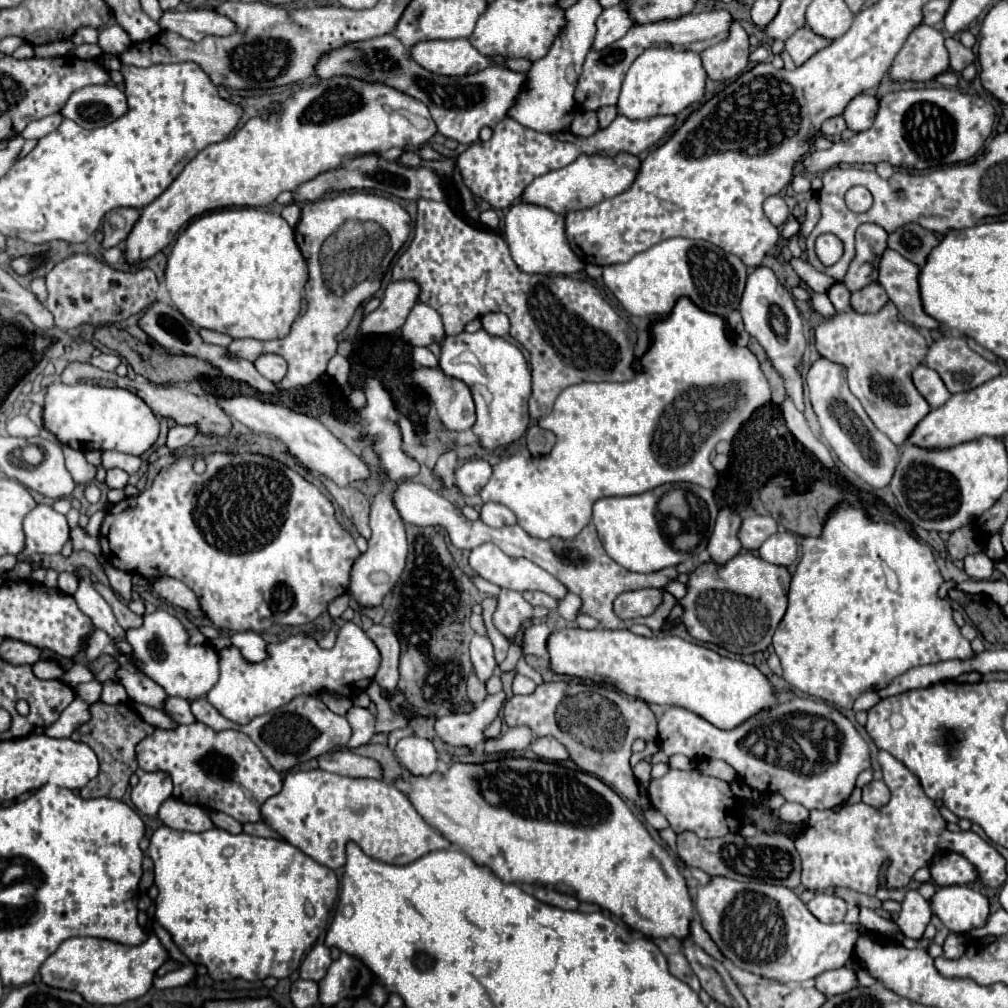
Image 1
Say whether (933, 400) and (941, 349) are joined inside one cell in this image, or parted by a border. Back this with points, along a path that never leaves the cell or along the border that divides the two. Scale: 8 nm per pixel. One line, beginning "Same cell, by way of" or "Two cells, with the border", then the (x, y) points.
Two cells, with the border (924, 362), (928, 368), (936, 370), (951, 394)

